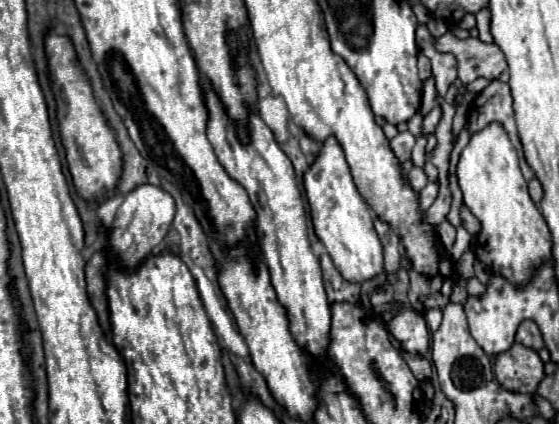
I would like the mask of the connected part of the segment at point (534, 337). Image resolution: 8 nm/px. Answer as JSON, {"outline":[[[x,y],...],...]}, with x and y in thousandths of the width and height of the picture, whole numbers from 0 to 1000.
{"outline":[[[936,757],[928,767],[921,804],[932,809],[932,814],[939,814],[939,818],[946,818],[946,823],[957,823],[957,828],[964,828],[971,818],[968,781],[964,781],[964,771],[953,757]]]}

